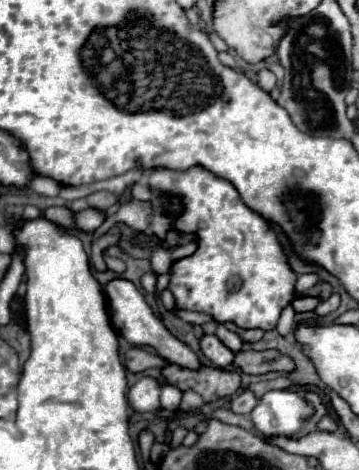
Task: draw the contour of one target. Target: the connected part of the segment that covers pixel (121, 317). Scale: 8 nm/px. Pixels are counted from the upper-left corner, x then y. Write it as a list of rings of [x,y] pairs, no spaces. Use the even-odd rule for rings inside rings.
[[[114,279],[106,285],[104,289],[106,293],[106,305],[108,305],[108,311],[110,311],[110,321],[112,325],[116,327],[116,331],[132,345],[150,345],[158,351],[160,357],[164,357],[168,363],[176,363],[180,367],[186,367],[186,369],[200,369],[200,361],[198,361],[198,355],[188,347],[184,345],[182,341],[178,341],[164,325],[162,321],[152,313],[150,305],[146,303],[144,295],[134,287],[134,283],[126,281],[126,279]]]

